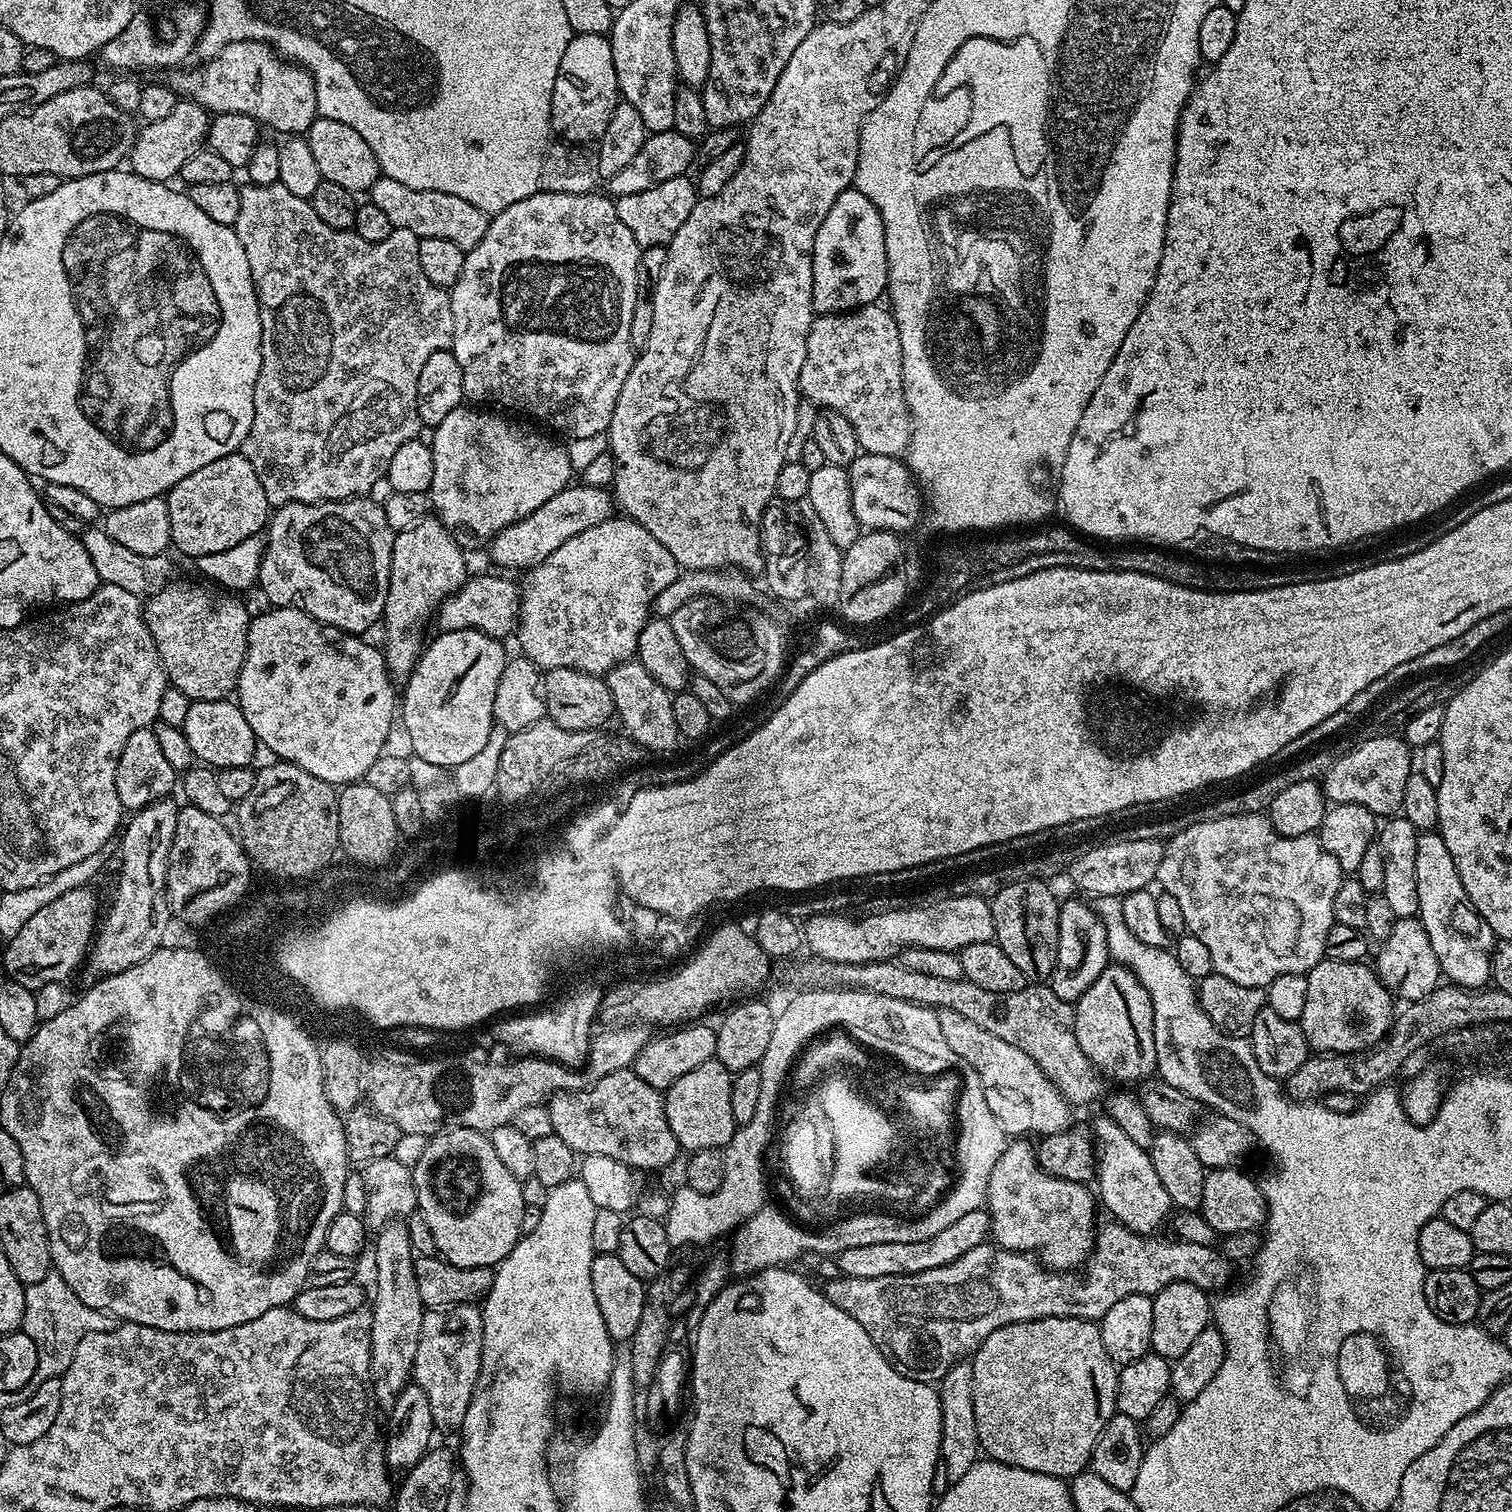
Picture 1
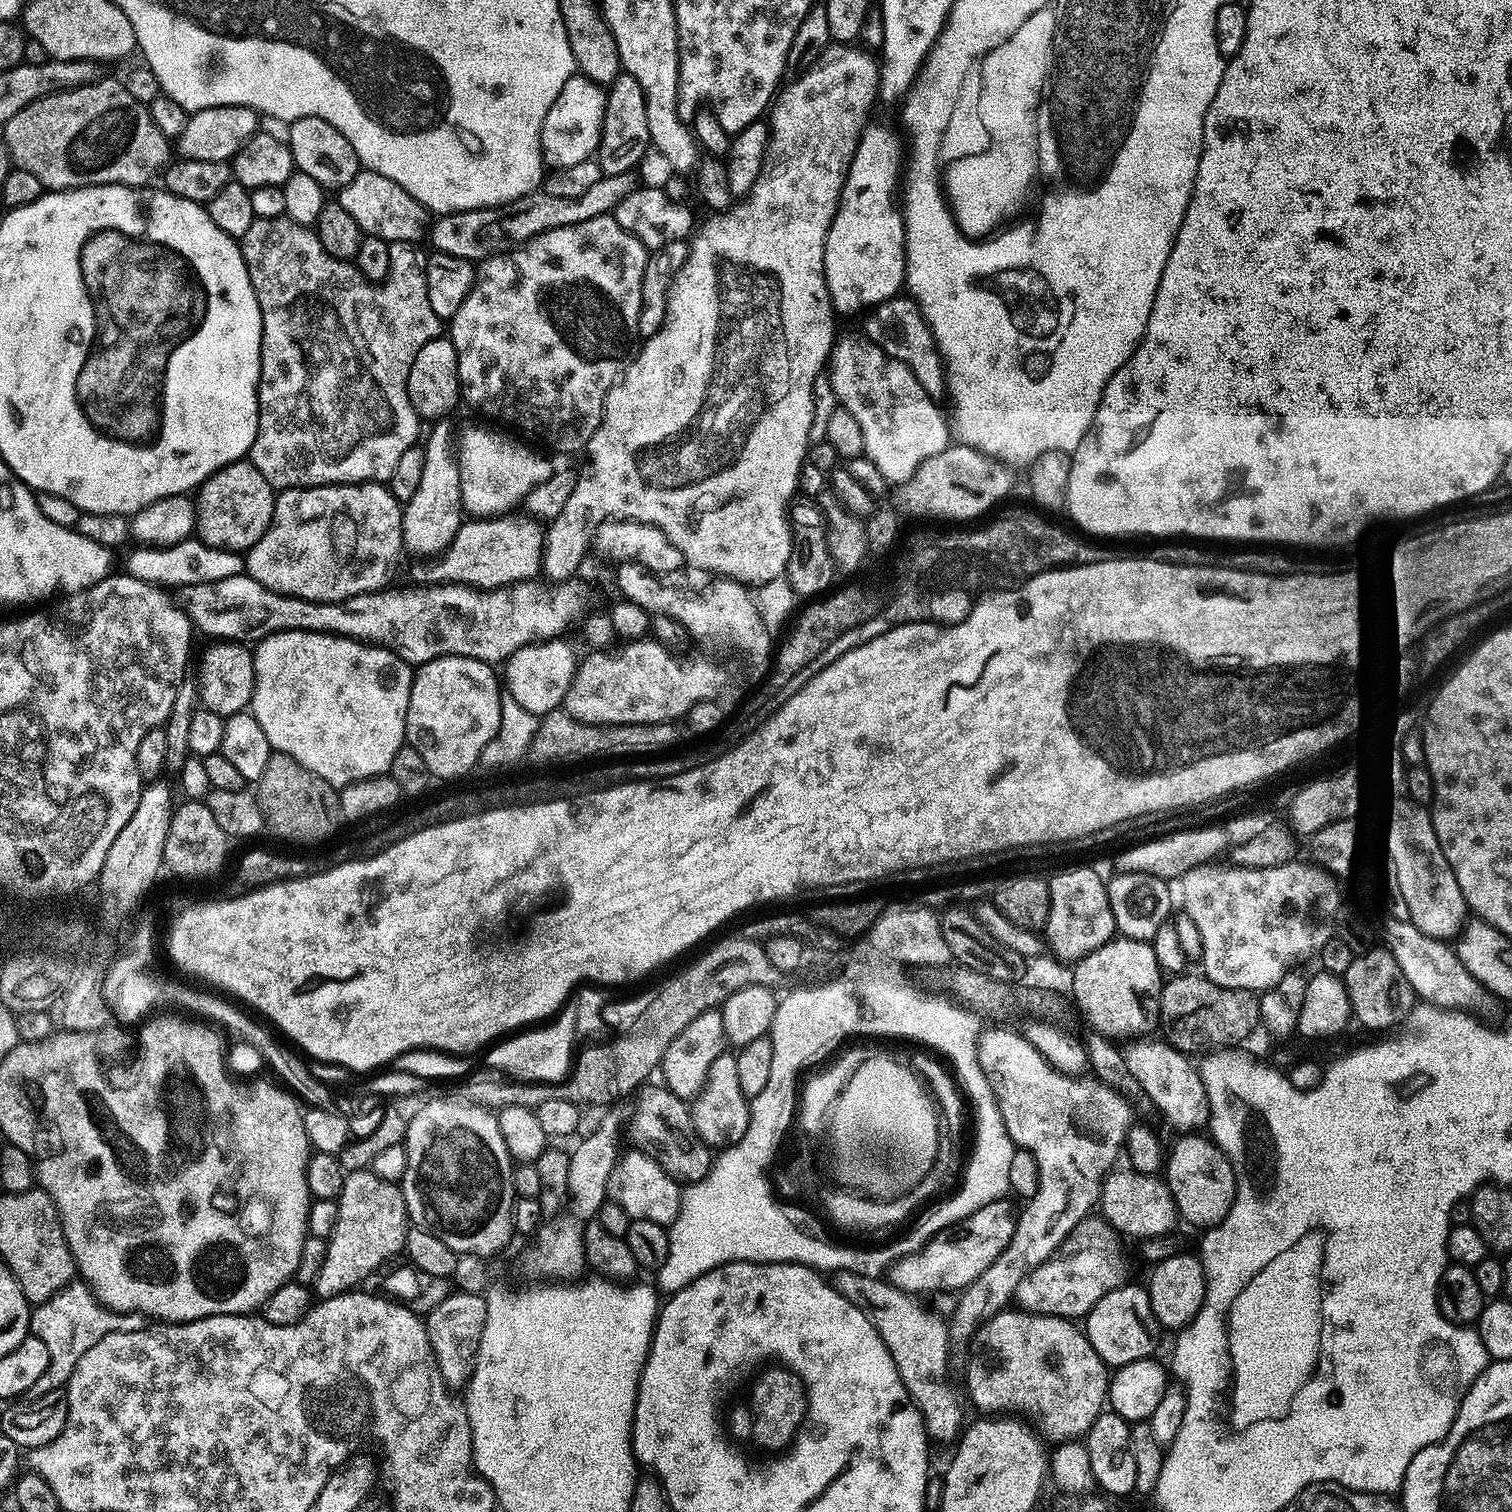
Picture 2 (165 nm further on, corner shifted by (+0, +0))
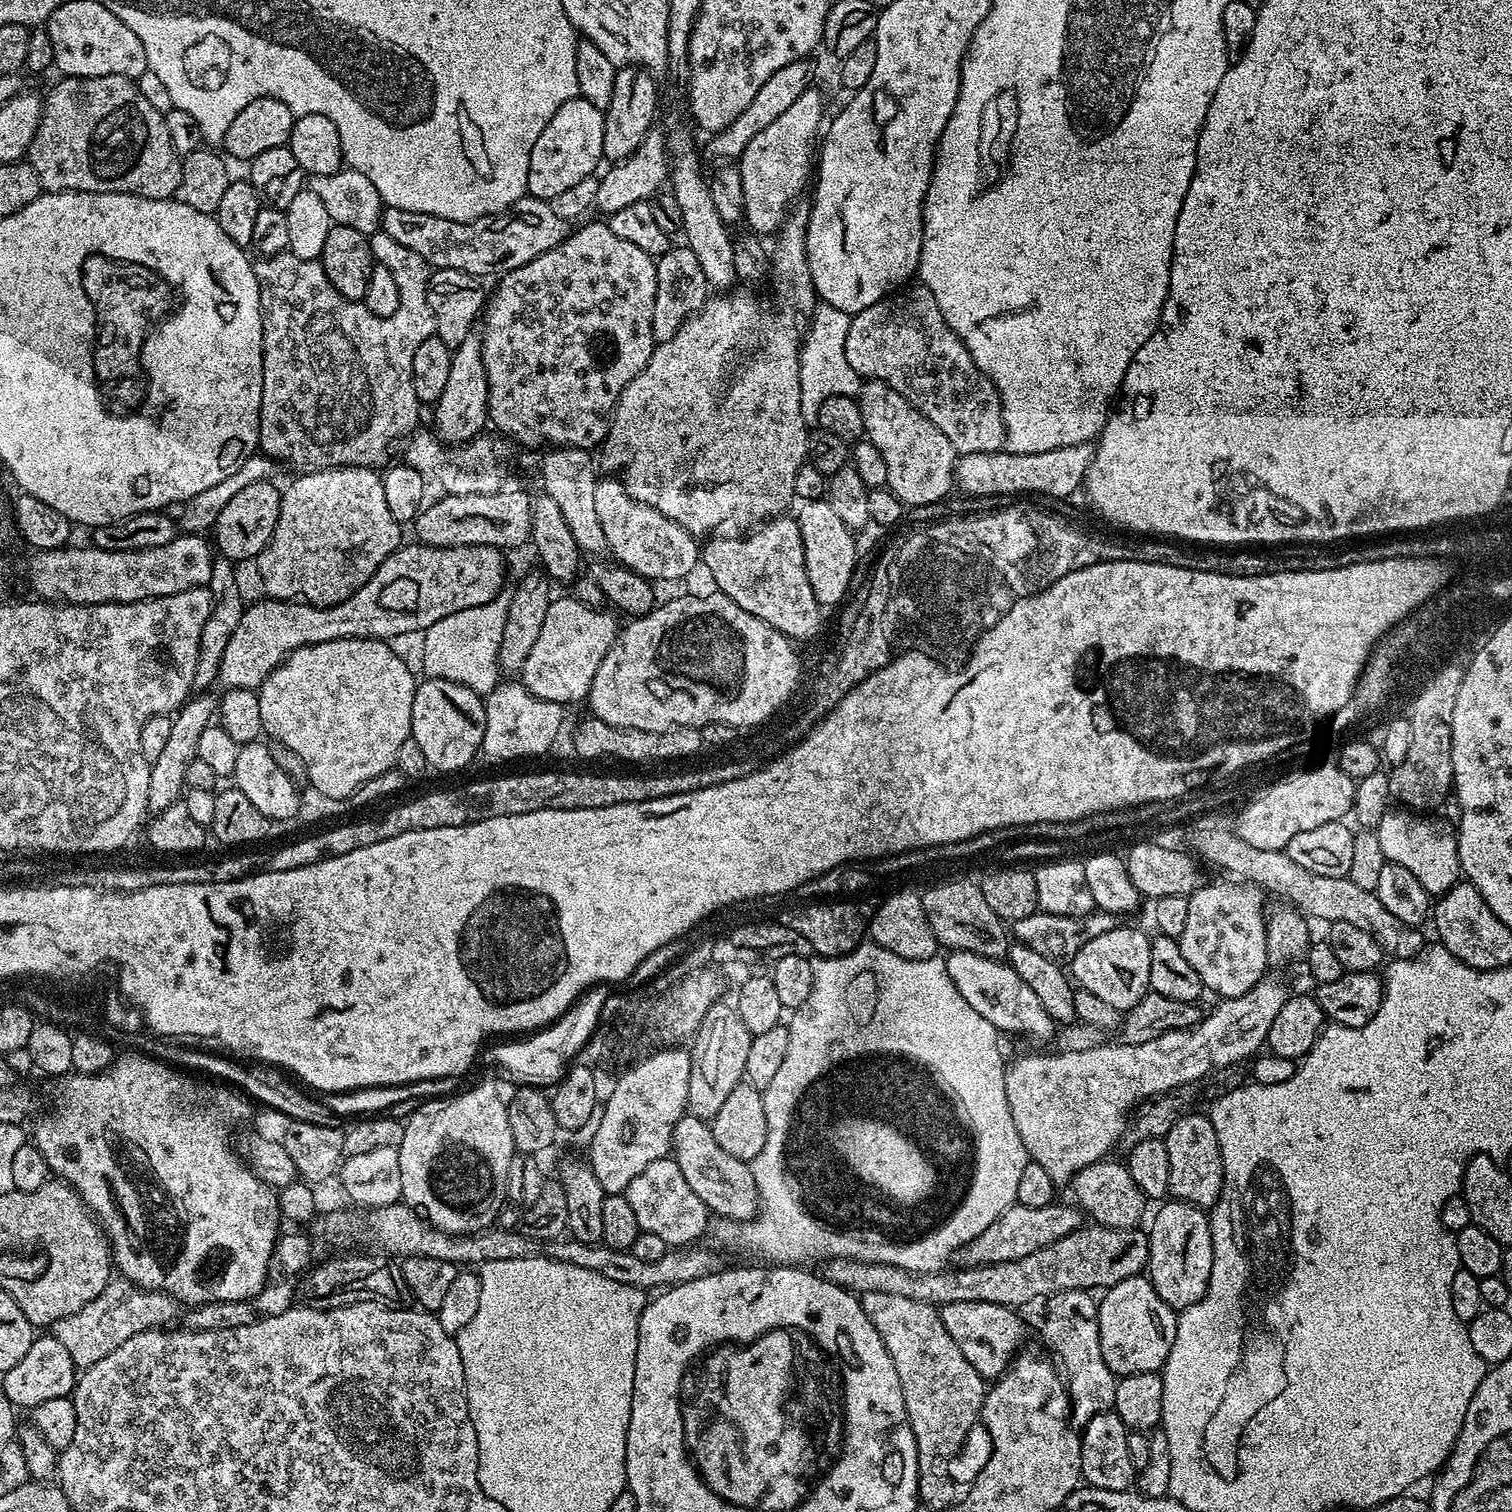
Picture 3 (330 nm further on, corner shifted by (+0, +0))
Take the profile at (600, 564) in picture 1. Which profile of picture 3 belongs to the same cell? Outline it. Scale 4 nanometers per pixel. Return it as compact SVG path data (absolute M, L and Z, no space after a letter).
M601 479L594 490L594 503L598 522L606 534L608 552L648 581L680 580L701 563L702 548L697 537L691 536L678 522L666 518L666 514L654 510L654 506L643 504L621 481L619 484L616 480Z

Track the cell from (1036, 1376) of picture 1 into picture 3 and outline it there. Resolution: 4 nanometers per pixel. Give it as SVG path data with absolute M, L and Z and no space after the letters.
M950 1302L939 1305L938 1311L942 1326L946 1326L946 1334L954 1338L954 1346L962 1350L966 1362L970 1362L970 1366L978 1370L985 1382L992 1382L1000 1377L1025 1347L1024 1335L1028 1328L1019 1316L1019 1311L994 1302Z

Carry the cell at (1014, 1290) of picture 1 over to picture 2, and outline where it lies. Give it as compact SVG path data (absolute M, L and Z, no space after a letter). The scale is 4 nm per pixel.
M1099 1215L1087 1216L1074 1230L1059 1252L1045 1264L1028 1272L1016 1287L1015 1303L1023 1311L1037 1312L1039 1316L1087 1317L1090 1309L1110 1290L1129 1283L1128 1256L1124 1253L1125 1241L1111 1224Z

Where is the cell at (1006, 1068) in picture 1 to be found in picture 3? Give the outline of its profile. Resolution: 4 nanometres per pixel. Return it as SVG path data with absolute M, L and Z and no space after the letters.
M1268 974L1246 994L1221 999L1220 1005L1209 1016L1207 1013L1185 1035L1189 1036L1173 1048L1163 1048L1160 1040L1137 1044L1117 1042L1100 1044L1097 1048L1076 1048L1073 1052L1056 1052L1053 1056L1020 1056L1013 1064L1011 1061L1004 1070L1006 1102L1010 1102L1018 1138L1022 1138L1030 1159L1044 1167L1057 1186L1067 1185L1083 1167L1103 1160L1111 1153L1108 1151L1126 1132L1137 1106L1184 1083L1194 1082L1211 1071L1218 1071L1220 1067L1239 1065L1247 1056L1247 1060L1255 1057L1265 1047L1270 1026L1274 1026L1274 1018L1278 1018L1278 1010L1282 1010L1289 995L1290 989Z

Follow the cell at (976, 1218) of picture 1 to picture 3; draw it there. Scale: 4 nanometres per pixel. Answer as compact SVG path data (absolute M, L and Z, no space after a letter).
M1054 1202L1050 1206L1022 1206L1015 1203L1005 1210L982 1234L962 1245L958 1253L961 1265L977 1268L983 1264L998 1262L1014 1262L1018 1258L1026 1258L1026 1254L1034 1254L1034 1250L1042 1250L1042 1246L1050 1246L1058 1242L1058 1238L1066 1238L1074 1230L1085 1223L1086 1216L1075 1203L1060 1204Z

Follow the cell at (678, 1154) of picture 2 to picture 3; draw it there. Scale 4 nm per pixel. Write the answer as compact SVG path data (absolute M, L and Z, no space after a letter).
M691 1114L683 1116L672 1135L672 1152L690 1190L702 1198L709 1213L741 1222L755 1217L760 1206L760 1195L749 1161L734 1158L734 1154L726 1154L726 1150L714 1142L712 1129L705 1121Z

